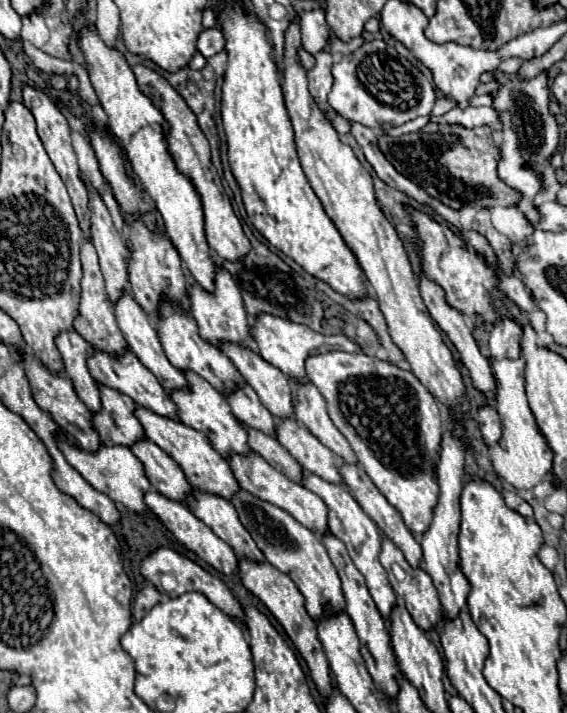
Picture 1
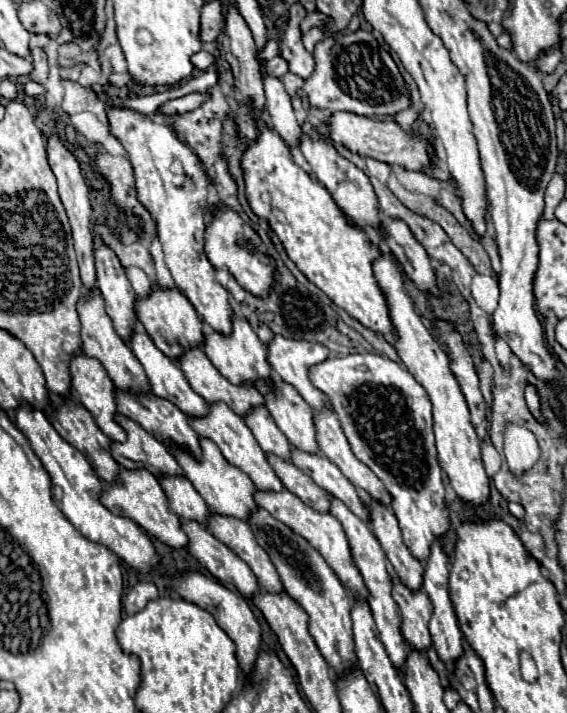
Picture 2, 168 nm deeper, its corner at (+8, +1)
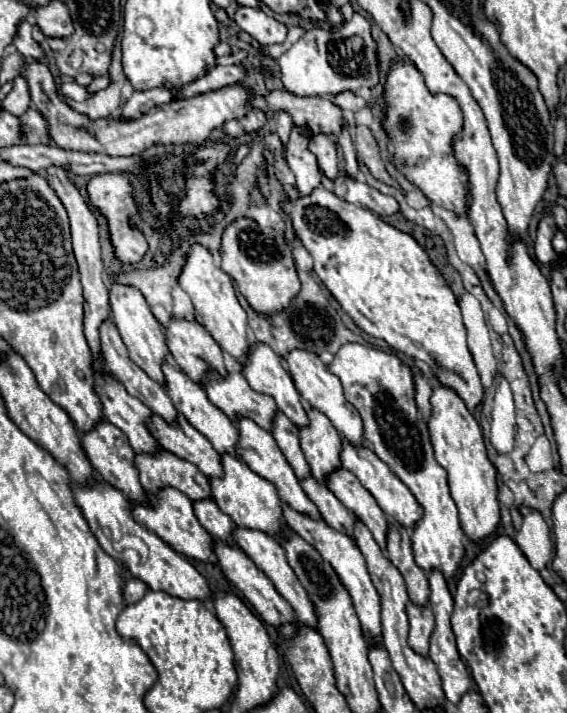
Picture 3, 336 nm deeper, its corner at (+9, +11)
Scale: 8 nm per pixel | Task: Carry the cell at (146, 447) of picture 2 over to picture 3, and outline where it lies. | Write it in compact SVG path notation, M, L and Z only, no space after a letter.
M160 451L156 455L136 455L136 467L140 471L140 483L152 495L158 495L164 487L182 491L192 501L212 499L210 481L200 469L174 453Z

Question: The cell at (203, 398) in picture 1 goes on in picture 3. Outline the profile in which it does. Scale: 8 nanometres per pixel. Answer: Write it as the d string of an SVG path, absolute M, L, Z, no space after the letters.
M240 419L236 423L238 431L240 431L240 443L238 443L238 453L242 457L242 461L254 471L258 473L260 477L264 477L266 481L274 483L276 489L278 489L278 495L284 503L288 503L292 509L296 509L298 513L304 513L306 517L312 517L312 519L322 519L318 507L308 499L308 495L304 493L302 485L300 485L300 479L294 475L294 469L288 465L284 453L280 451L280 447L276 445L272 433L264 431L262 427L258 427L252 419Z

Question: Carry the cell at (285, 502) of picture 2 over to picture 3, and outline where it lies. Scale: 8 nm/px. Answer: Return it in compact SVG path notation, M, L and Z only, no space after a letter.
M288 505L284 507L284 519L288 521L288 527L294 533L298 533L306 543L310 543L322 555L322 559L332 565L332 569L336 571L338 579L342 581L342 585L346 587L346 591L352 597L354 609L356 609L358 619L362 623L362 631L368 637L368 643L374 645L374 647L380 647L382 645L382 633L380 633L380 597L378 597L376 587L370 581L370 575L368 575L368 569L366 569L366 561L364 561L360 549L356 547L356 543L348 535L344 535L344 533L328 527L324 521L312 521L310 517L294 511Z

